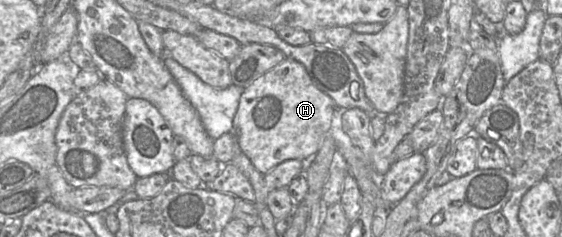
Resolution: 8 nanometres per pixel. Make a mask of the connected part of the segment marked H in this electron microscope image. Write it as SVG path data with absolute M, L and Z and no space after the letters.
M286 57L245 88L234 118L240 149L263 175L289 159L309 160L331 128L334 100L321 91L305 66Z

